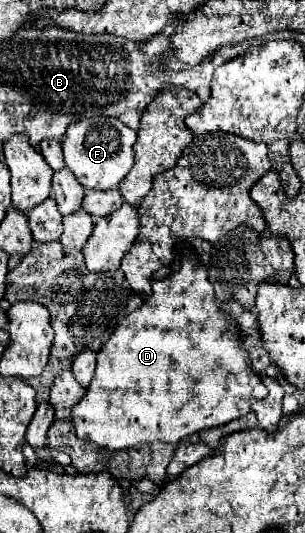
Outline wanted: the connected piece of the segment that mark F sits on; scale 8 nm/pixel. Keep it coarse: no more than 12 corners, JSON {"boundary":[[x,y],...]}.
{"boundary":[[117,118],[77,120],[65,164],[85,188],[117,188],[137,132]]}

